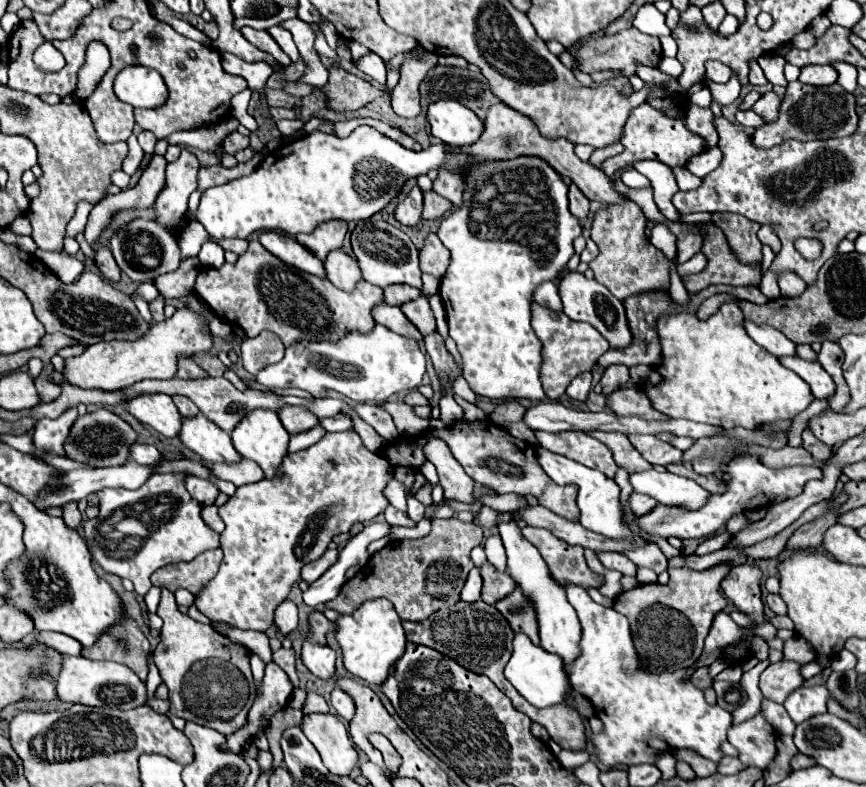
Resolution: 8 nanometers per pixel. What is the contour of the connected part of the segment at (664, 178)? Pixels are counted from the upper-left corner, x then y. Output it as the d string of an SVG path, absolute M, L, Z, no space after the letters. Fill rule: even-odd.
M638 161L634 169L650 179L652 191L654 191L654 203L658 205L660 213L666 219L680 223L680 213L676 213L678 209L672 203L672 197L678 193L674 171L660 161Z

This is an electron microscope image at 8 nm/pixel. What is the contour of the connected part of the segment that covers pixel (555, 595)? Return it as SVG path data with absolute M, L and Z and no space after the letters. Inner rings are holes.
M514 521L504 523L498 527L500 537L504 541L506 547L506 555L508 555L508 575L518 583L518 587L522 589L522 593L528 597L528 601L532 601L532 607L536 611L536 619L538 619L538 631L540 631L540 645L546 651L552 651L556 655L560 655L564 659L564 663L568 665L568 661L576 659L578 655L578 639L580 639L580 621L576 617L574 607L568 603L566 599L566 591L564 587L550 575L548 565L544 563L542 555L538 553L538 549L528 543L520 529L516 527Z

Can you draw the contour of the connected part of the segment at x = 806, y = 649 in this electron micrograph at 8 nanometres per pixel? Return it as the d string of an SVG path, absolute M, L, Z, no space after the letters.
M798 634L784 641L783 655L783 660L792 660L800 664L809 663L815 657L812 646Z

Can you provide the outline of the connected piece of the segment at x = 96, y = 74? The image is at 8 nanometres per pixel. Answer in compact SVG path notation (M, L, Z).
M98 41L90 43L88 53L86 53L86 63L78 75L78 91L74 95L76 103L80 103L84 97L88 97L94 91L94 87L100 83L108 67L110 67L108 49Z

